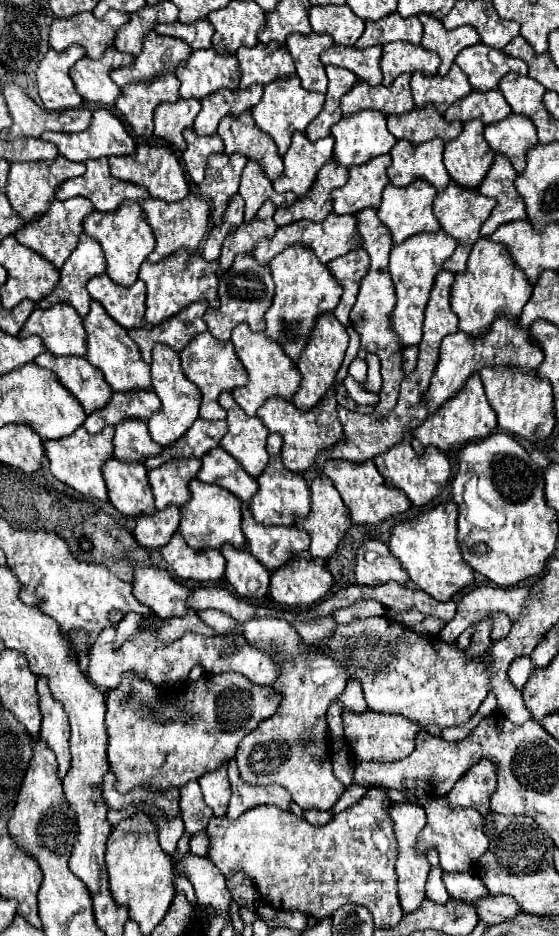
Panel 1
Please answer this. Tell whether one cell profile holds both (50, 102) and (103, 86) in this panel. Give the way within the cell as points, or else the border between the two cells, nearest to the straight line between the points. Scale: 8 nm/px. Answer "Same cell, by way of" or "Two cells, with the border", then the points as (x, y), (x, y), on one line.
Two cells, with the border (84, 102), (82, 96), (76, 90), (74, 81), (70, 78), (69, 71), (80, 58), (87, 55)

